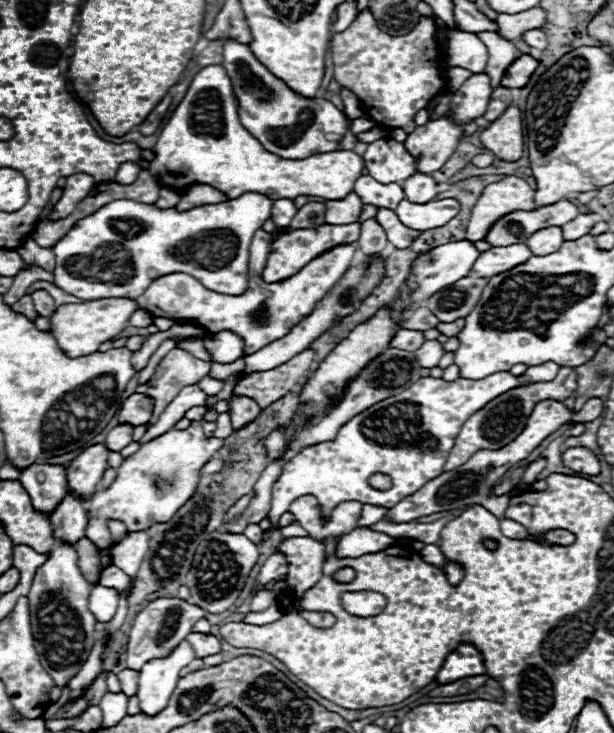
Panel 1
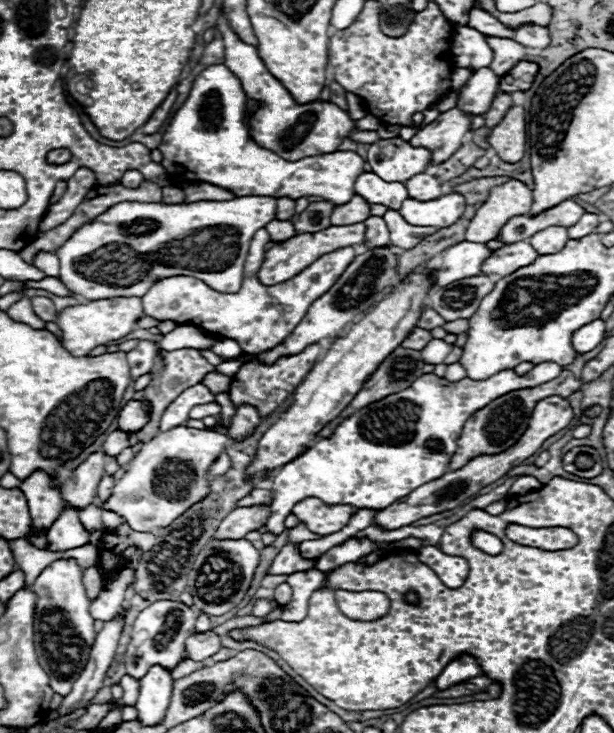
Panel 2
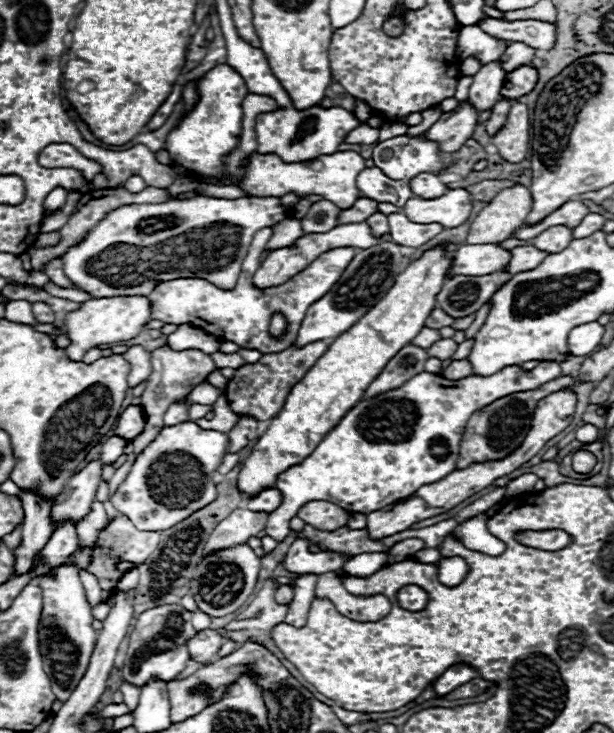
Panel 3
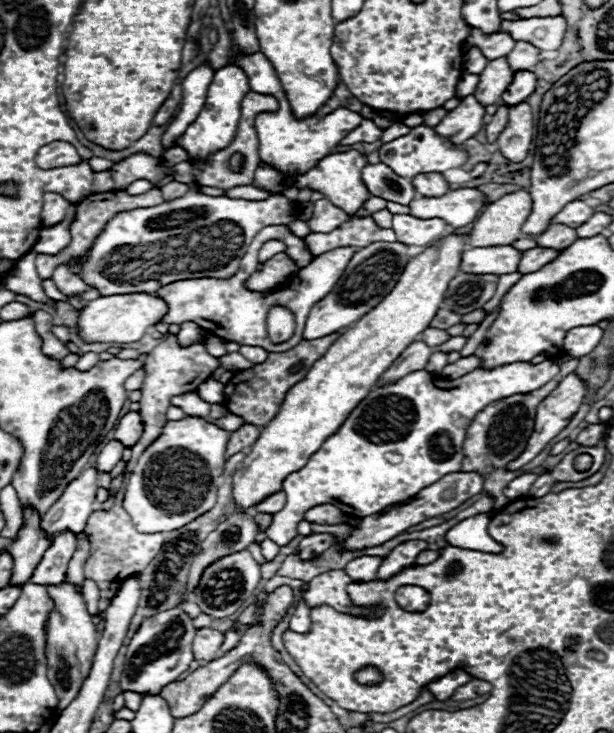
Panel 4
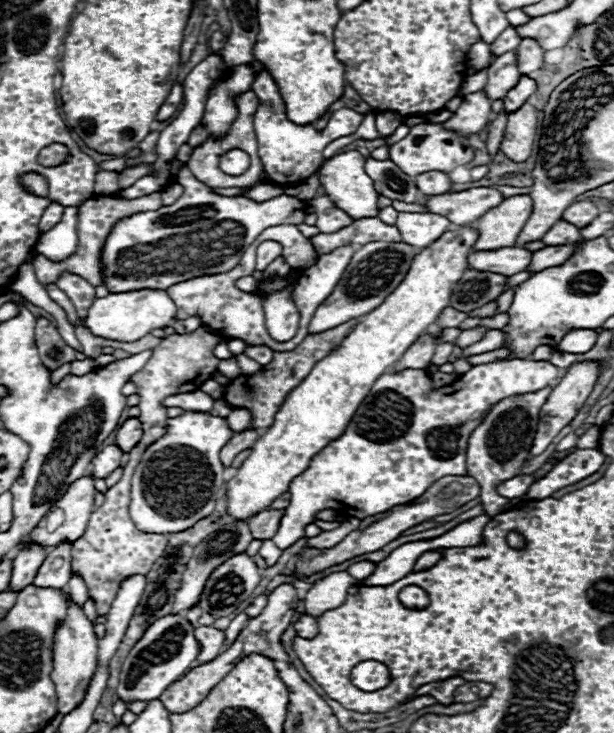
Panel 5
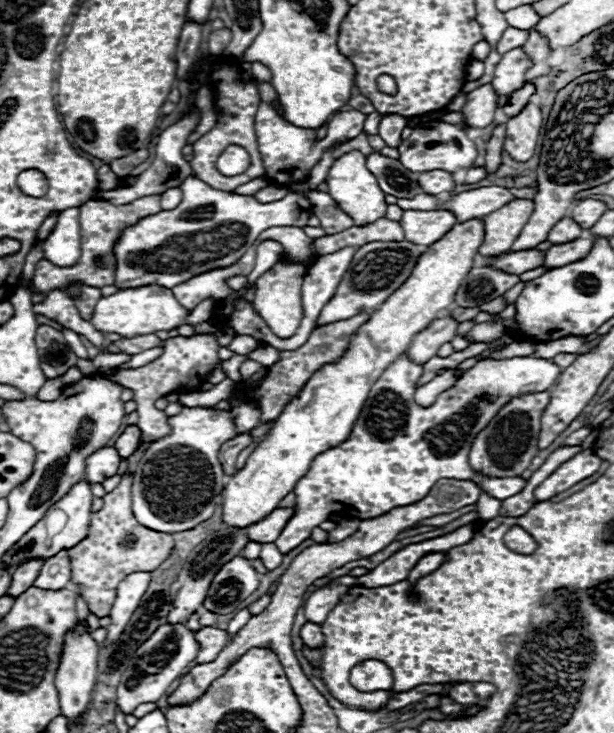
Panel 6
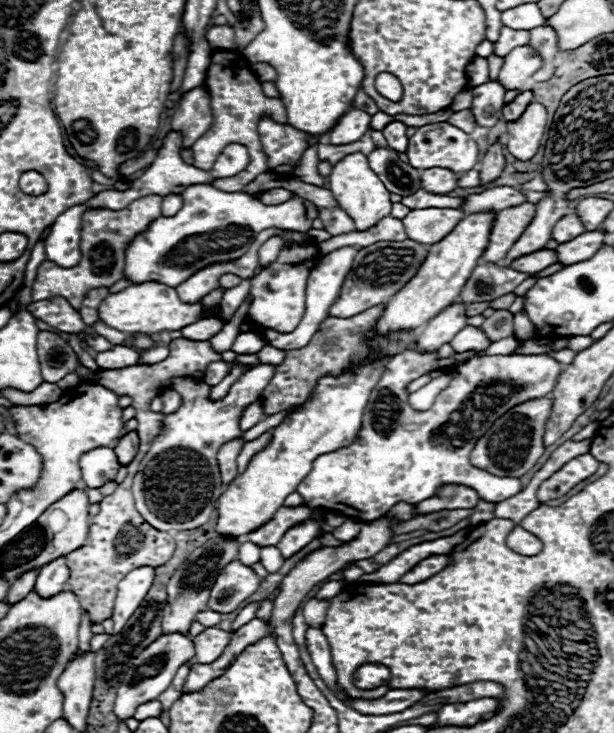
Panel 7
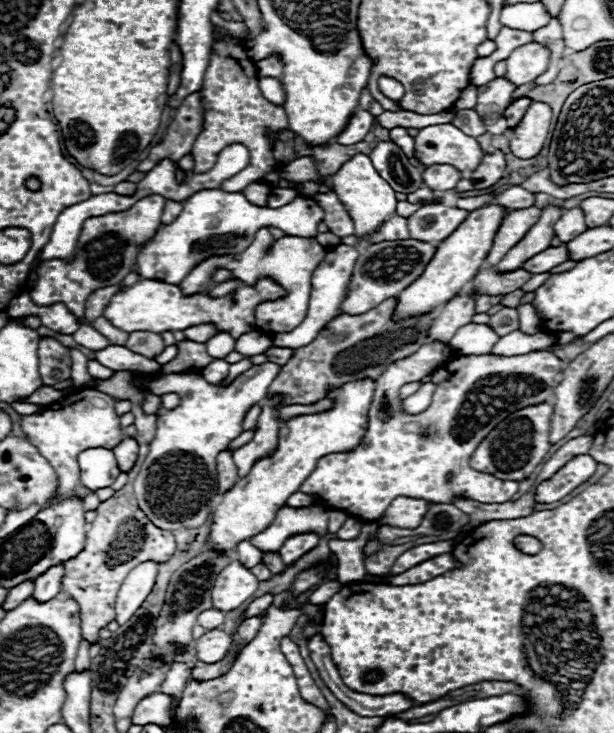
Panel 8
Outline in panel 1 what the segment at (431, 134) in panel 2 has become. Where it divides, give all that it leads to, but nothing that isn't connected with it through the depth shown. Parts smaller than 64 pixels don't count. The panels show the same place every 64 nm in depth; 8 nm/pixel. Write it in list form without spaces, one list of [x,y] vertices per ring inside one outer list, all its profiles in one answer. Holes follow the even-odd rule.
[[[440,116],[438,120],[430,120],[424,126],[418,126],[408,134],[404,146],[416,156],[422,154],[418,162],[418,170],[428,174],[440,170],[444,162],[454,154],[460,144],[464,128],[452,122],[448,116]]]

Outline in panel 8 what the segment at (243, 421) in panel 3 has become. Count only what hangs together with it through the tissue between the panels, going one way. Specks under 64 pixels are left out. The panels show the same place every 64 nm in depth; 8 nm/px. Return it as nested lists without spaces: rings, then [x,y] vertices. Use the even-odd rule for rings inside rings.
[[[224,450],[218,454],[218,494],[228,492],[236,484],[236,468],[232,462],[232,452]]]

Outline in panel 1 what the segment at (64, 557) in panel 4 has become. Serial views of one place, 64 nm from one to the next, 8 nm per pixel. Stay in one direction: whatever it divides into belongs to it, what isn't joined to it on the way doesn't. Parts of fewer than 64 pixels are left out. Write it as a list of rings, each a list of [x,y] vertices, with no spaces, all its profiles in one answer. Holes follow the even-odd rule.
[[[64,496],[58,504],[54,516],[50,518],[50,524],[54,528],[54,538],[62,544],[76,544],[86,534],[86,510],[84,500],[76,496]]]

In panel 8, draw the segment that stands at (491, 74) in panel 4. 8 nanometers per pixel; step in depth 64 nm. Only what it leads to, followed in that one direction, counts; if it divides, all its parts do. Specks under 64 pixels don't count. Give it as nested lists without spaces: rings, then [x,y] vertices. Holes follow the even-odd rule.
[[[538,42],[524,44],[522,48],[516,48],[508,58],[508,70],[506,78],[518,86],[532,82],[538,78],[538,74],[544,74],[550,62],[550,50]]]

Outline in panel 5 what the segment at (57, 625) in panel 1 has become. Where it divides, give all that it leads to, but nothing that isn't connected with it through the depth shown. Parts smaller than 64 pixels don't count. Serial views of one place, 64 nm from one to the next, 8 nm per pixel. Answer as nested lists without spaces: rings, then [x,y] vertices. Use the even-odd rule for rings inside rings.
[[[70,604],[68,616],[62,622],[62,626],[56,632],[54,640],[54,670],[52,670],[52,680],[58,692],[58,712],[66,714],[72,712],[82,700],[88,690],[88,684],[96,672],[98,666],[98,638],[94,634],[94,624],[84,616],[84,612],[76,606]]]

